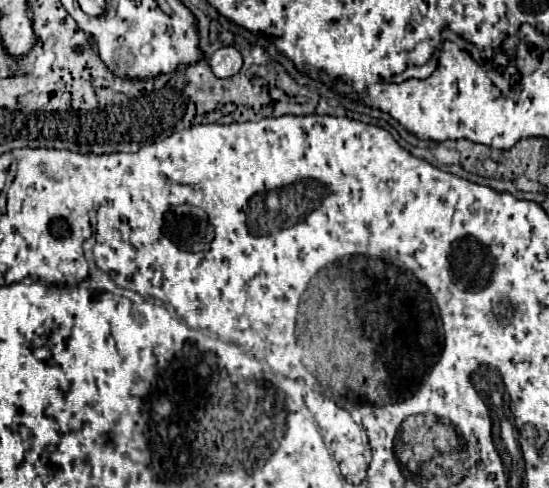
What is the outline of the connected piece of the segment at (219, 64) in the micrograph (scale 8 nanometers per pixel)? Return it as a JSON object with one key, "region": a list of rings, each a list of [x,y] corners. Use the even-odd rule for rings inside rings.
{"region":[[[224,46],[210,56],[210,68],[218,78],[230,78],[242,68],[242,54],[234,46]]]}

